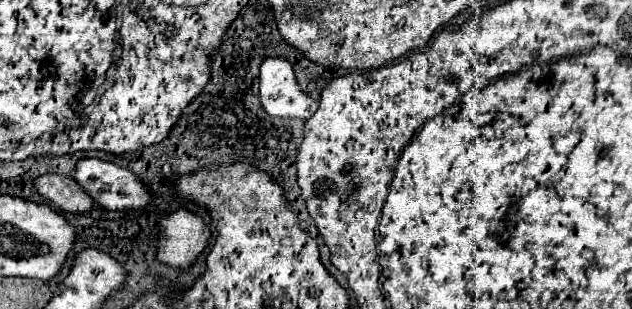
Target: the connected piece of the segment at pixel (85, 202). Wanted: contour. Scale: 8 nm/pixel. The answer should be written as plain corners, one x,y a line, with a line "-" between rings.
42,175
36,179
36,189
64,213
78,215
100,209
98,203
70,175

